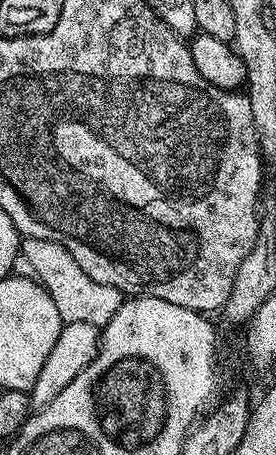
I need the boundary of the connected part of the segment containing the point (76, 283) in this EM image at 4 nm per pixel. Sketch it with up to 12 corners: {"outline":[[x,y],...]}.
{"outline":[[22,237],[20,255],[63,323],[104,327],[123,290],[96,283],[66,244]]}

